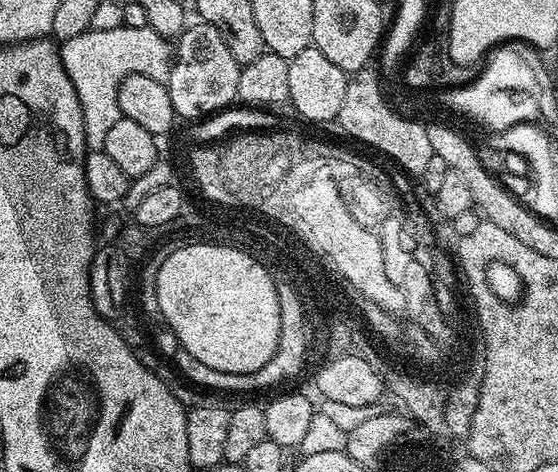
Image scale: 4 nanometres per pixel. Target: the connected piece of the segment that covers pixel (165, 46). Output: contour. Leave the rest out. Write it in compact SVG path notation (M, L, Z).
M122 25L107 30L90 29L84 31L79 37L68 40L67 47L61 51L61 60L71 83L75 87L76 96L79 97L80 109L83 115L85 143L90 150L102 150L106 141L107 132L122 118L118 103L118 87L126 77L141 75L168 84L170 69L173 67L173 47L166 36L159 34L153 27L137 27Z

